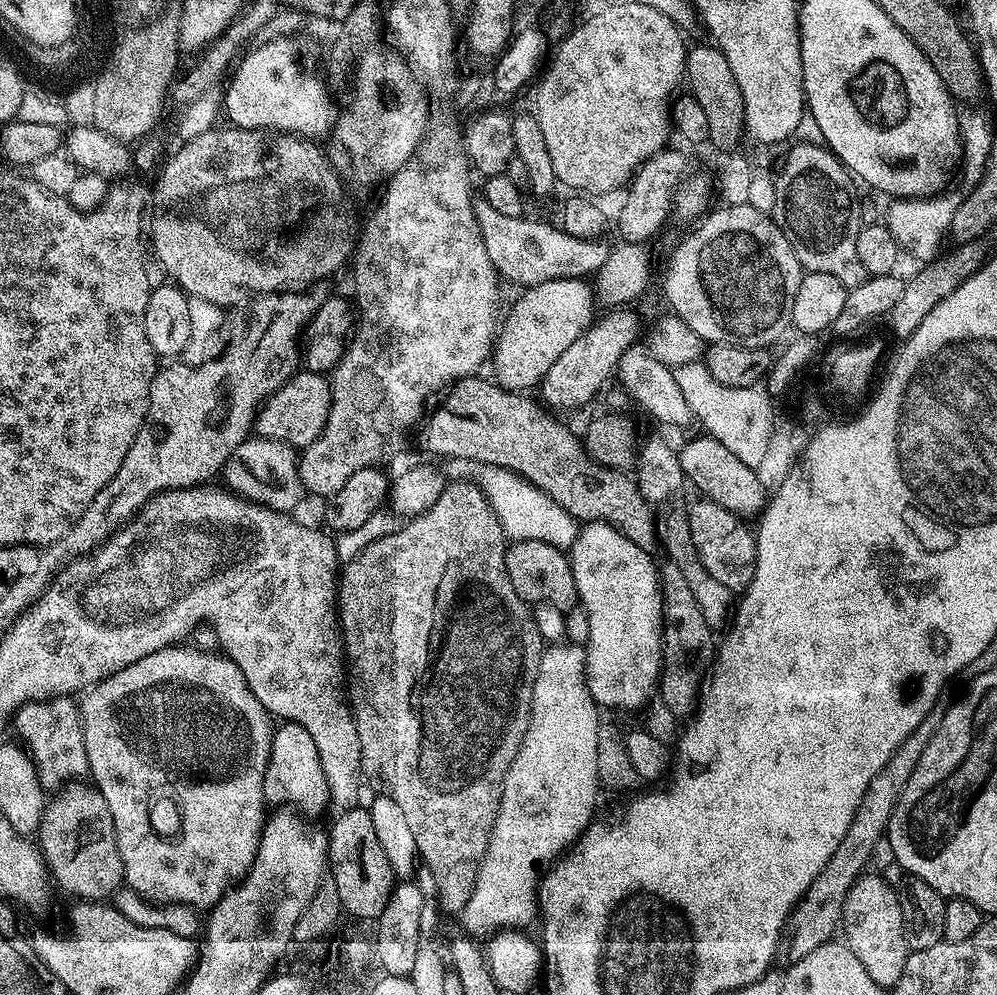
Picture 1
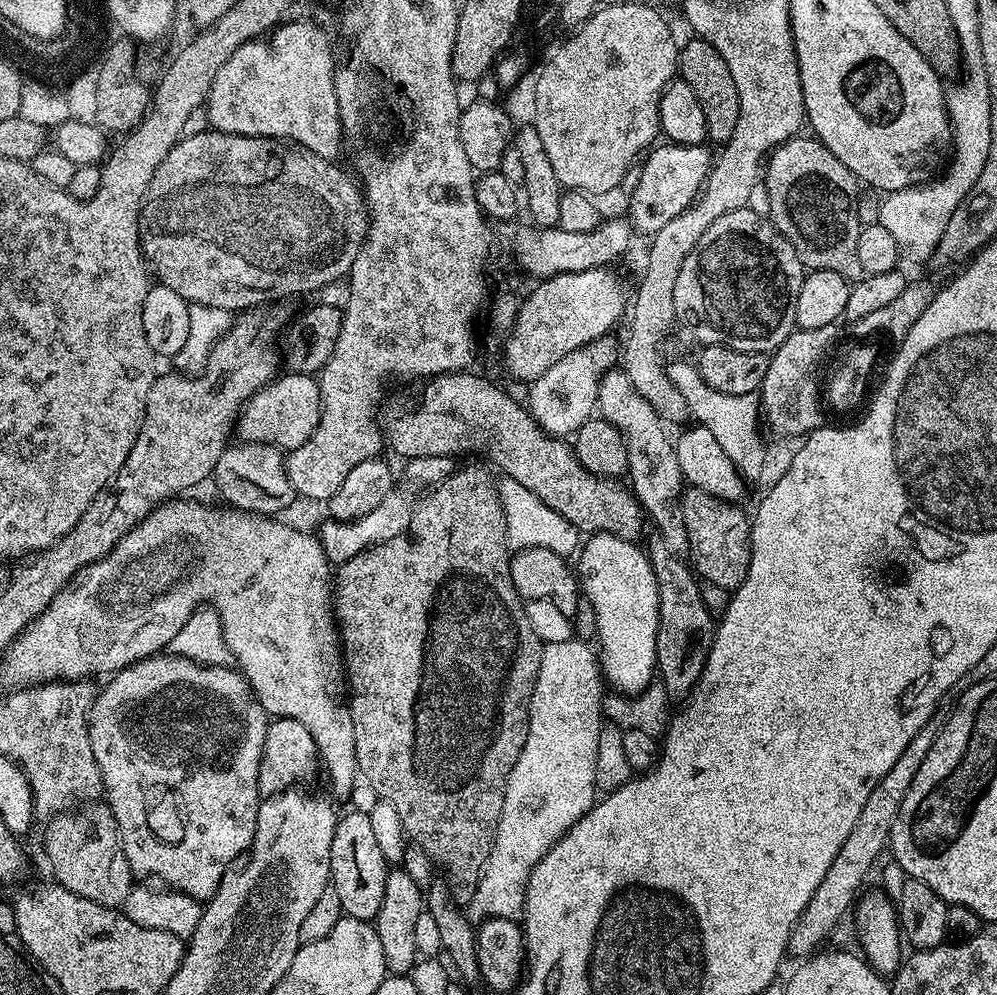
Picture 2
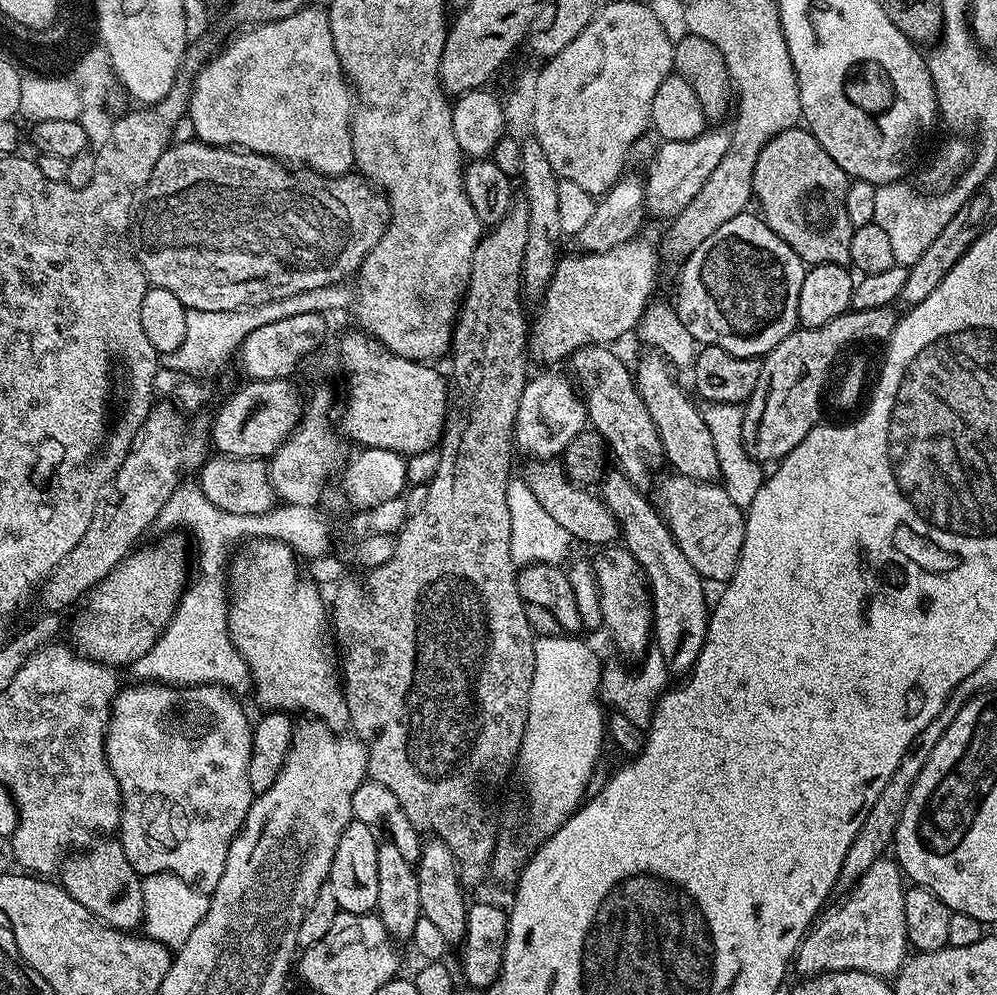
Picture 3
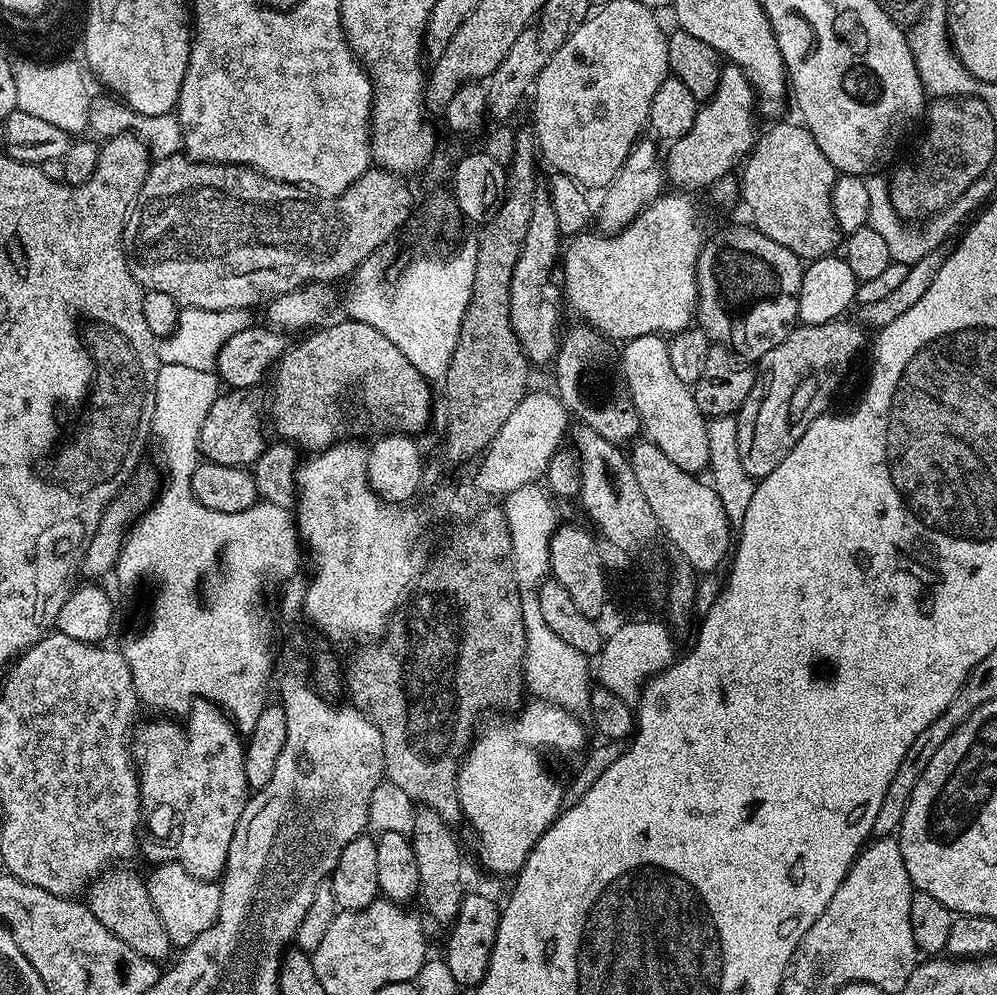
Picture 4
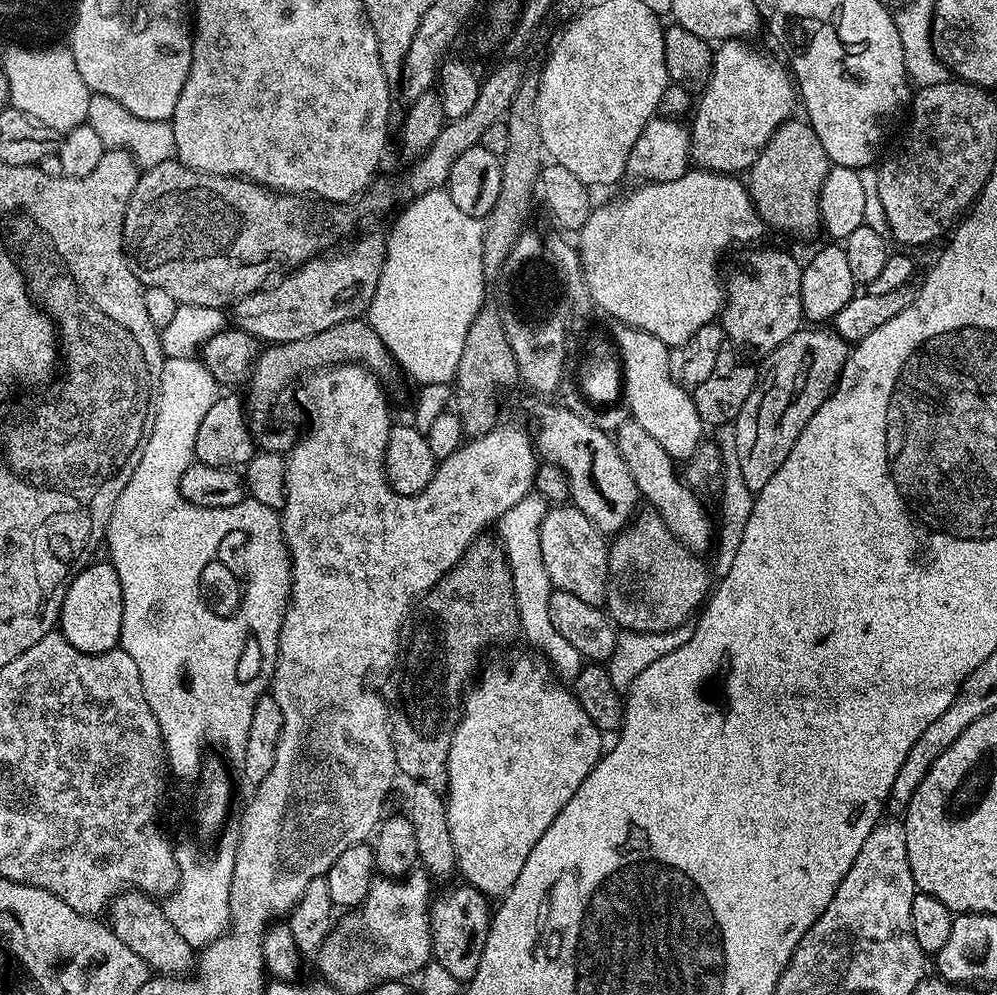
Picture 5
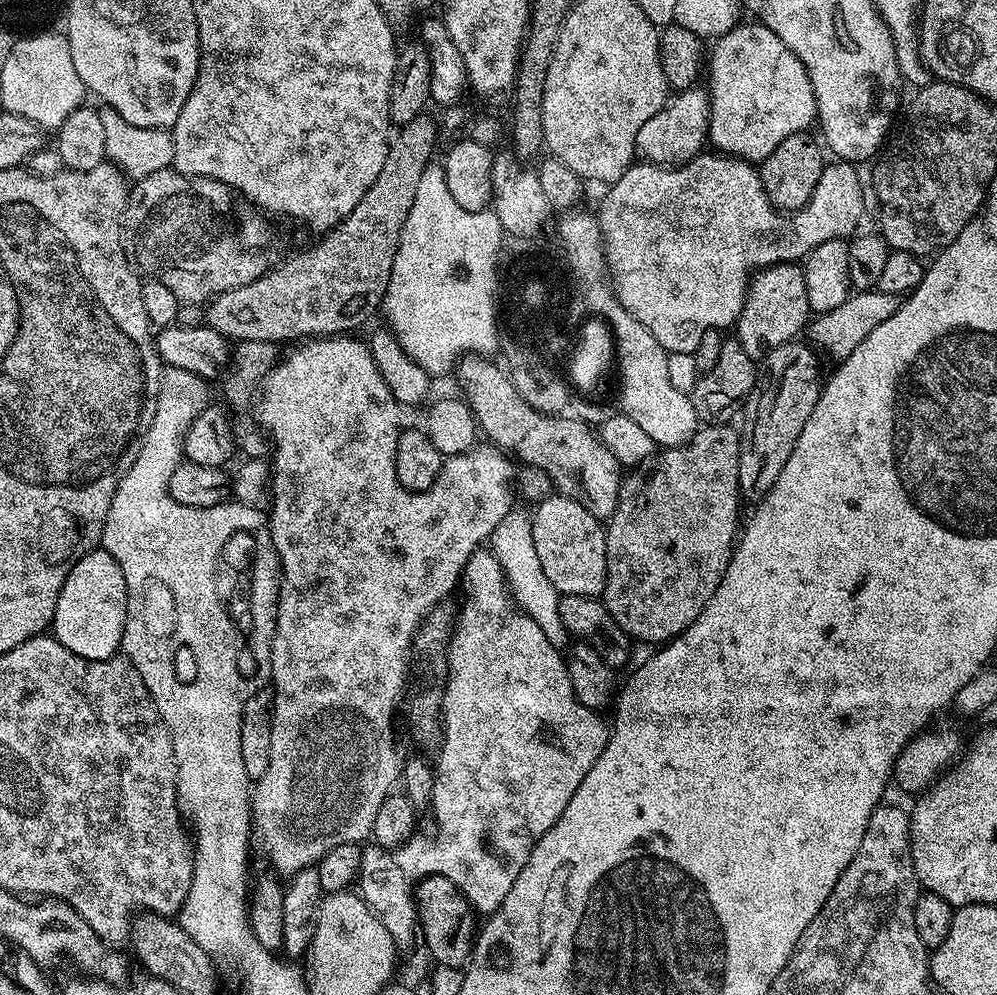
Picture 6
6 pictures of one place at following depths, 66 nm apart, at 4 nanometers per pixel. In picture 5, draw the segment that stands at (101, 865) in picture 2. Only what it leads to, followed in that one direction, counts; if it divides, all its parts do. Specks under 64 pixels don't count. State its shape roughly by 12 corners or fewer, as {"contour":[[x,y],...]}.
{"contour":[[121,891],[106,916],[112,932],[153,973],[184,978],[197,953],[163,907]]}

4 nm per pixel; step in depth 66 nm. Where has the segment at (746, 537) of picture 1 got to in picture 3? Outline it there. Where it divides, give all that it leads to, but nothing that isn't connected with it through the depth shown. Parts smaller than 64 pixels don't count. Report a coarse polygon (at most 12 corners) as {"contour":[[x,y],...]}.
{"contour":[[670,473],[657,505],[709,583],[740,560],[744,512],[719,483]]}

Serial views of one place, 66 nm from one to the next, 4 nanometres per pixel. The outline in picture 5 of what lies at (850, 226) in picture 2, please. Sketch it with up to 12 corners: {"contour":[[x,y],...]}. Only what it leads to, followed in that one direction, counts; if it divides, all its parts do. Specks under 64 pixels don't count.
{"contour":[[789,118],[746,173],[769,229],[822,228],[830,161],[807,119]]}

